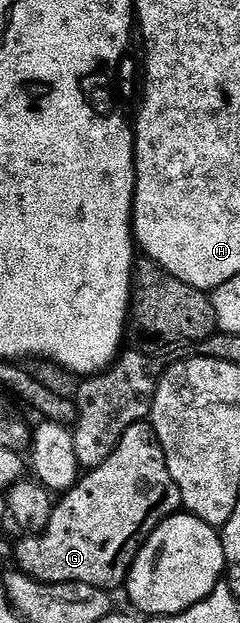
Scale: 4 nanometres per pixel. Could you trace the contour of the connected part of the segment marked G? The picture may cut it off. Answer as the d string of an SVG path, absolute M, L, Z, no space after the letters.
M141 422L130 426L130 430L126 430L126 434L122 434L122 442L118 442L118 446L114 450L114 454L110 454L110 458L106 458L106 462L102 462L102 466L85 471L80 479L76 481L75 486L70 491L63 493L55 501L52 513L50 514L50 522L44 527L44 531L39 534L28 534L23 538L24 541L16 548L16 560L19 571L25 572L28 576L32 576L35 580L40 580L43 584L65 584L66 582L82 582L89 584L95 588L103 588L105 590L118 589L128 579L128 572L132 568L132 564L136 561L136 556L140 552L140 548L147 542L148 536L164 520L170 519L176 513L181 511L180 491L174 482L174 478L170 478L170 466L166 466L166 454L162 450L162 442L158 442L158 434L152 429L151 423Z

